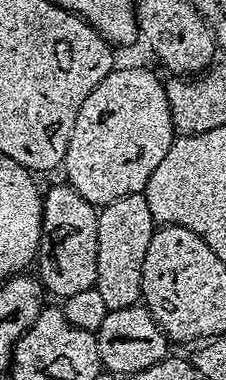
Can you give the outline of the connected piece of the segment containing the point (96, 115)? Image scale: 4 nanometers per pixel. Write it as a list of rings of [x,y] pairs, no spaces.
[[[132,66],[129,70],[116,68],[94,90],[86,104],[82,104],[74,124],[74,136],[70,136],[62,174],[68,177],[65,178],[67,185],[72,186],[82,200],[95,208],[105,208],[146,189],[150,176],[154,176],[162,160],[166,160],[173,144],[172,113],[165,83],[160,83],[150,71],[140,66]]]

